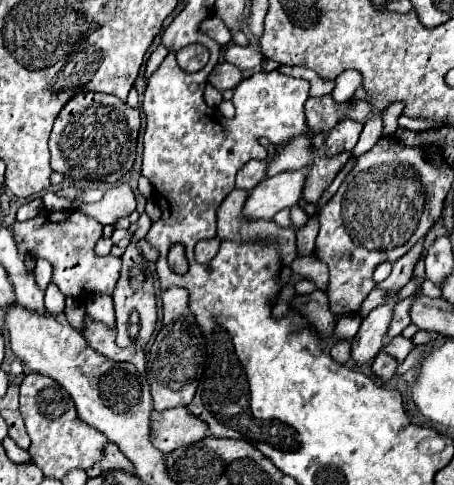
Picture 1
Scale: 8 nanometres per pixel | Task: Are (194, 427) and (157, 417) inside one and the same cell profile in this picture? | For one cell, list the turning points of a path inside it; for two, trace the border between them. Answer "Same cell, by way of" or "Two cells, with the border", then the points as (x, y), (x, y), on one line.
Same cell, by way of (175, 420)

